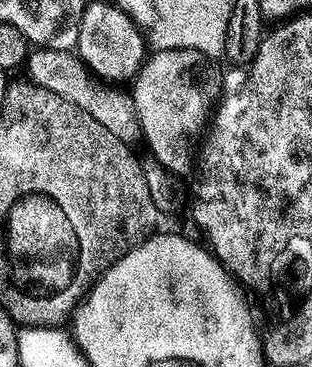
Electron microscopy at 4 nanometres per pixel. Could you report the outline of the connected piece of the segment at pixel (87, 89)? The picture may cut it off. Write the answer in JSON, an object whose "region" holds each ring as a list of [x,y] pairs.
{"region":[[[33,48],[27,56],[27,69],[27,80],[33,81],[38,87],[46,87],[46,91],[54,91],[54,95],[62,95],[62,99],[66,99],[66,103],[74,103],[74,107],[86,111],[86,115],[90,115],[90,119],[98,119],[98,123],[102,123],[102,127],[106,127],[106,131],[110,131],[110,135],[114,135],[119,141],[133,143],[132,141],[141,140],[140,124],[136,118],[136,108],[132,106],[131,96],[127,92],[122,93],[118,90],[121,88],[97,79],[92,70],[85,65],[84,60],[75,52]]]}

